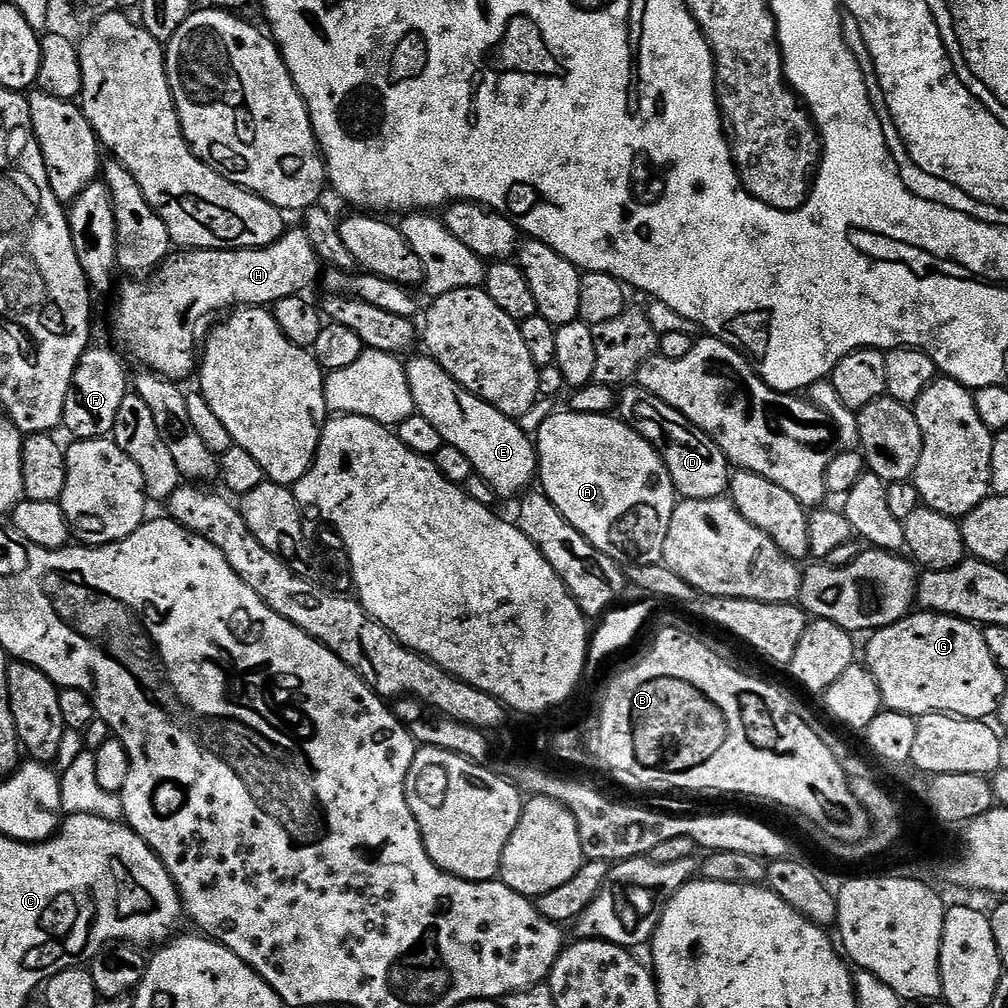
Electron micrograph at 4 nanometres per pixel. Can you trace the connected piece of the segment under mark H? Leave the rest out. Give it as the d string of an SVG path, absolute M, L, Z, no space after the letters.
M289 227L280 239L275 240L270 246L265 248L242 248L239 250L184 250L179 253L181 256L173 255L164 261L158 269L156 281L147 288L144 284L124 284L120 288L120 297L116 300L116 340L137 360L140 364L149 364L151 371L161 378L167 378L173 382L184 382L188 375L195 373L198 368L197 357L192 357L192 351L196 348L196 328L195 324L199 322L203 316L208 316L211 312L220 312L223 308L227 310L235 309L237 306L275 306L279 300L298 296L307 293L307 288L312 283L317 283L318 277L322 272L320 259L316 257L314 246L310 242L310 238L305 234L303 227Z

